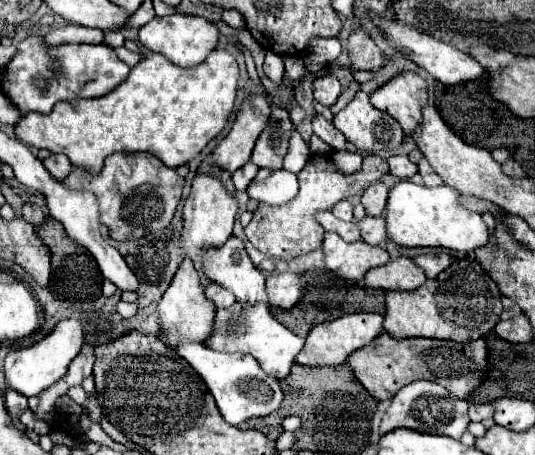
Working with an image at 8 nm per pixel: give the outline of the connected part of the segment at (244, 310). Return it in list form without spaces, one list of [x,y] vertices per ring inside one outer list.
[[[233,303],[227,311],[219,311],[215,315],[215,327],[211,333],[211,339],[207,339],[207,345],[215,351],[223,353],[249,353],[257,359],[261,369],[275,377],[285,379],[291,371],[291,365],[295,363],[295,357],[303,349],[303,339],[291,333],[285,325],[281,325],[267,309],[265,303],[245,305],[245,303]]]

